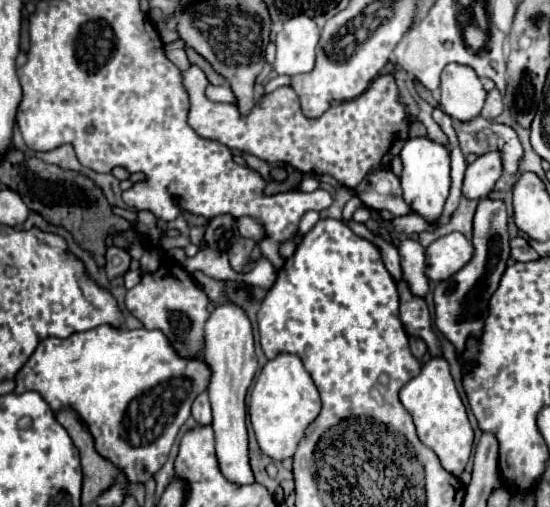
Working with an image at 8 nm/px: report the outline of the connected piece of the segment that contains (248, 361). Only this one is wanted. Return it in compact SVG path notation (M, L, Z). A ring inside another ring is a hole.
M218 305L214 307L208 323L206 323L206 365L212 371L212 379L208 385L210 403L212 403L212 429L216 435L216 455L220 461L220 469L228 481L246 485L254 481L248 463L248 433L246 433L246 403L244 397L248 387L252 385L254 373L258 369L258 361L254 355L254 337L252 325L246 313L234 305Z

